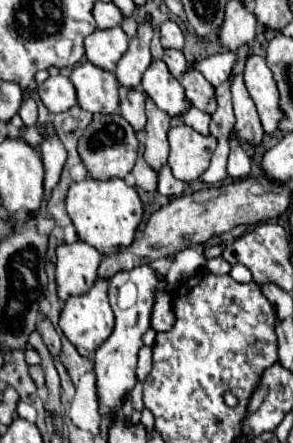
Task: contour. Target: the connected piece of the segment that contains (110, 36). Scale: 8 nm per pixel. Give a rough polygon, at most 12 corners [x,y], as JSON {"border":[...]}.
{"border":[[122,26],[86,36],[86,58],[112,72],[128,50]]}

